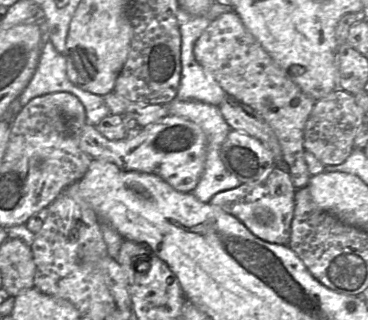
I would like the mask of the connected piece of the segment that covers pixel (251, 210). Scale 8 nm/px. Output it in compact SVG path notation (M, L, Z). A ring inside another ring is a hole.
M275 165L262 179L242 183L233 189L219 192L209 203L237 218L257 238L288 246L294 214L295 192L290 174ZM259 211L270 211L274 215L274 221L268 226L258 223L256 214Z

